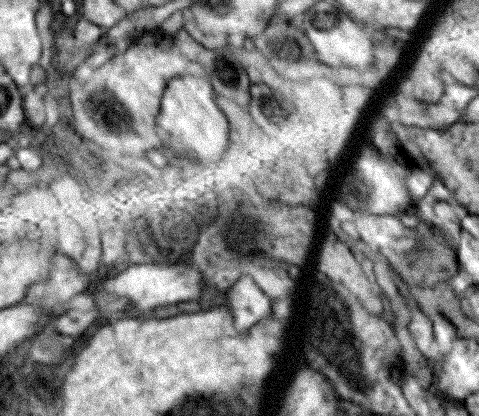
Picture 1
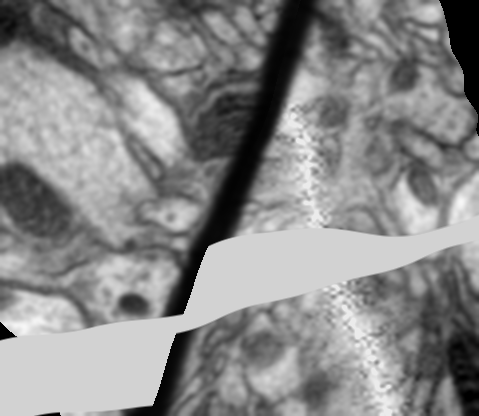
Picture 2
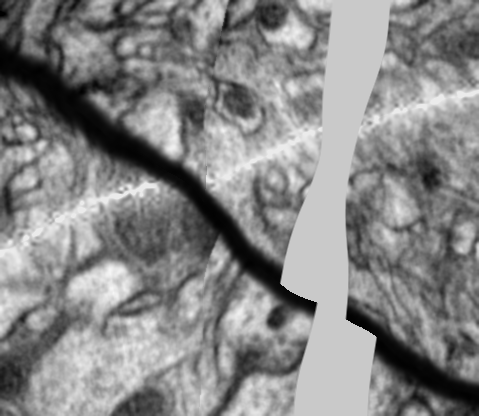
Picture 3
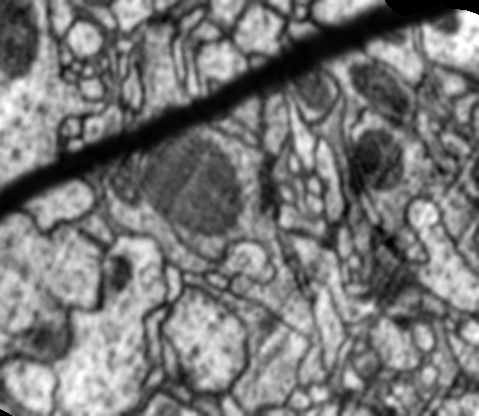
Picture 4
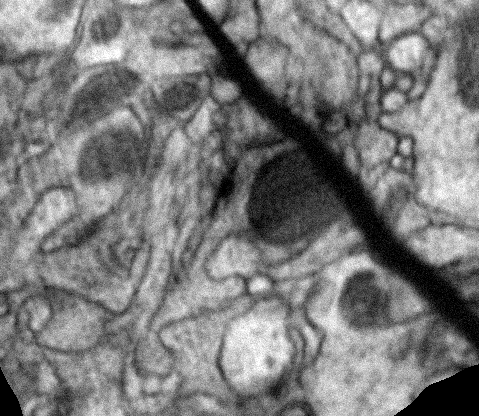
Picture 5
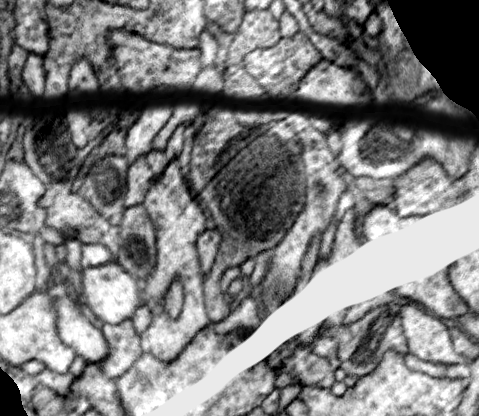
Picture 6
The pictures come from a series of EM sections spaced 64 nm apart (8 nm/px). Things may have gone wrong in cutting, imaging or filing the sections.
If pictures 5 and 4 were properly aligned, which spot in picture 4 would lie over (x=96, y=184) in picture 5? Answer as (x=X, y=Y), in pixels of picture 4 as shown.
(x=386, y=195)

